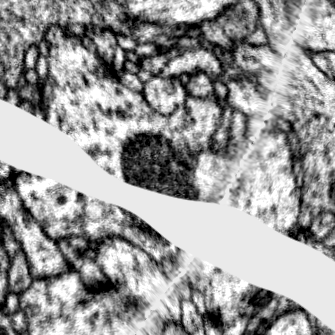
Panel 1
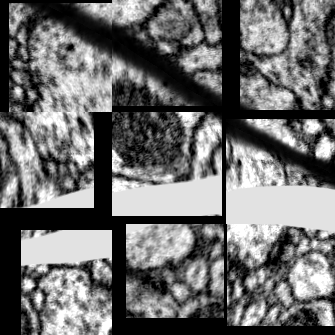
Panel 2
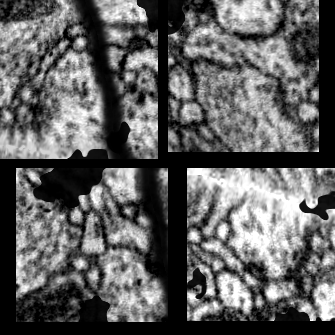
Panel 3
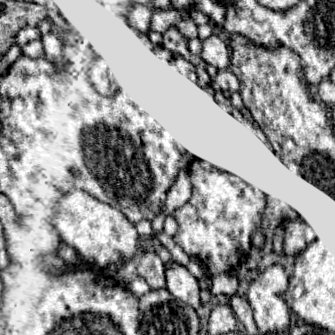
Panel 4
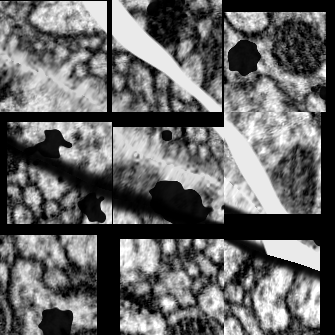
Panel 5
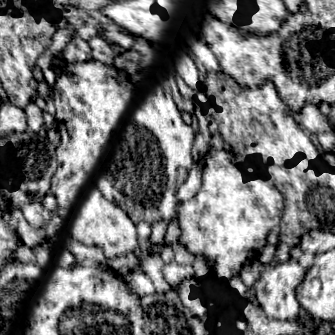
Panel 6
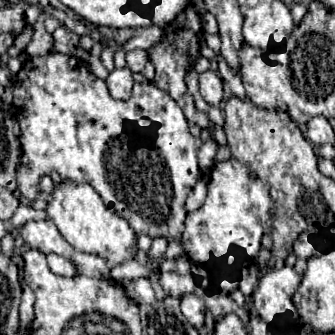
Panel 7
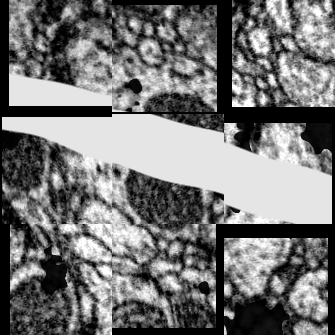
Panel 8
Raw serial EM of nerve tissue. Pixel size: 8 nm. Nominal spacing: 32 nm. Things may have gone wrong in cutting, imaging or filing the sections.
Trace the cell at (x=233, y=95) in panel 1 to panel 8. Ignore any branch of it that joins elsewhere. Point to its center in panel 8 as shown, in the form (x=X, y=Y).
(x=259, y=37)

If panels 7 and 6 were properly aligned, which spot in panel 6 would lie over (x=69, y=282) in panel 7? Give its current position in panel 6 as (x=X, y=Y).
(x=67, y=273)

